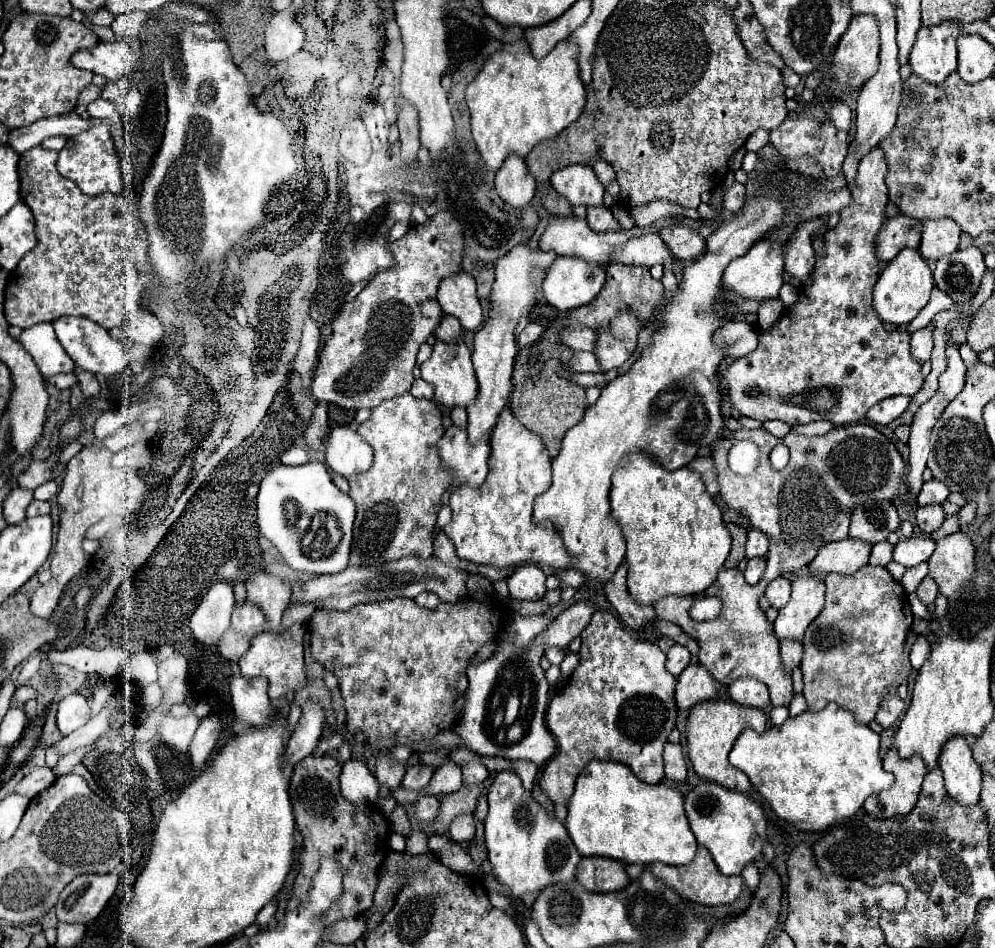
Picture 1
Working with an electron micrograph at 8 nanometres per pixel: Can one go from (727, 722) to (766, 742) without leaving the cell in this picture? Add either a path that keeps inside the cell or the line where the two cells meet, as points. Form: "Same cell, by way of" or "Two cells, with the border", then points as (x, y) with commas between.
Two cells, with the border (751, 787), (748, 776), (730, 764), (729, 755), (738, 736), (746, 728), (752, 728), (752, 730), (762, 733), (767, 730), (767, 727)

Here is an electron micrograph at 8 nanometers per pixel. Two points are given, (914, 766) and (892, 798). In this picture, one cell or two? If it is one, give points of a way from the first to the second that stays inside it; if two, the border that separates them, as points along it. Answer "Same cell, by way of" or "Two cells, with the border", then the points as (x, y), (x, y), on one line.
Same cell, by way of (903, 778)

